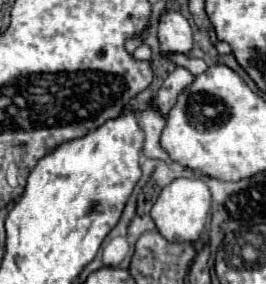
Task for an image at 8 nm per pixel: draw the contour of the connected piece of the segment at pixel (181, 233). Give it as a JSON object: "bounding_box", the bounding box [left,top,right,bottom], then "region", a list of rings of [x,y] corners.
{"bounding_box":[151,179,211,243],"region":[[[175,179],[159,193],[151,209],[151,217],[161,237],[167,239],[169,243],[195,243],[205,227],[209,209],[211,209],[211,195],[201,179]]]}

